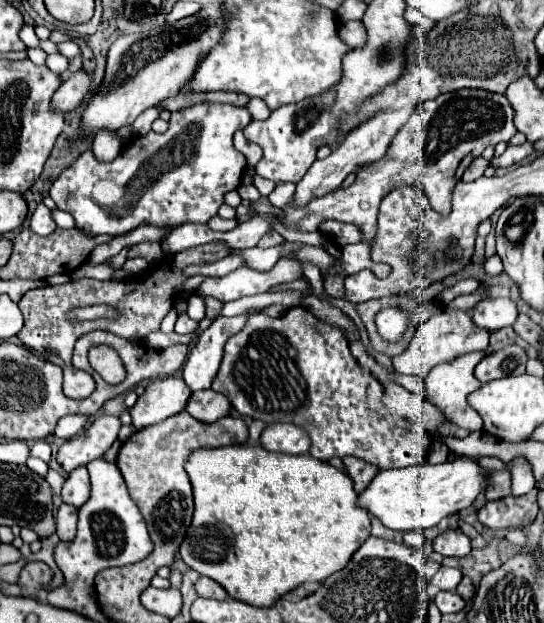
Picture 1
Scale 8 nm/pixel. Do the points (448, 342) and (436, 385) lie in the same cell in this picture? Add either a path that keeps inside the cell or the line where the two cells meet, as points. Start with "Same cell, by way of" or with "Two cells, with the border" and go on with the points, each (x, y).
Two cells, with the border (424, 379), (436, 365), (453, 361), (463, 354), (487, 349)

